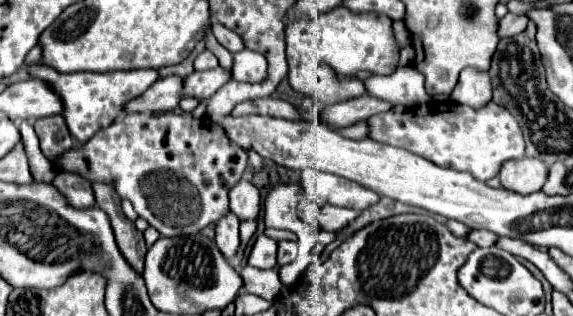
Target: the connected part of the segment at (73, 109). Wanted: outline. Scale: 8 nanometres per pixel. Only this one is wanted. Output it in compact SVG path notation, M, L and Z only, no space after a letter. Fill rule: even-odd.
M43 64L31 66L31 76L47 80L61 96L65 104L65 120L69 132L79 140L79 144L87 142L97 130L109 126L115 116L123 112L123 104L135 96L141 96L151 84L159 80L157 70L129 70L129 72L105 72L105 76L93 76L93 72L77 72L77 76L61 76L61 72L53 72L53 68L45 68Z

